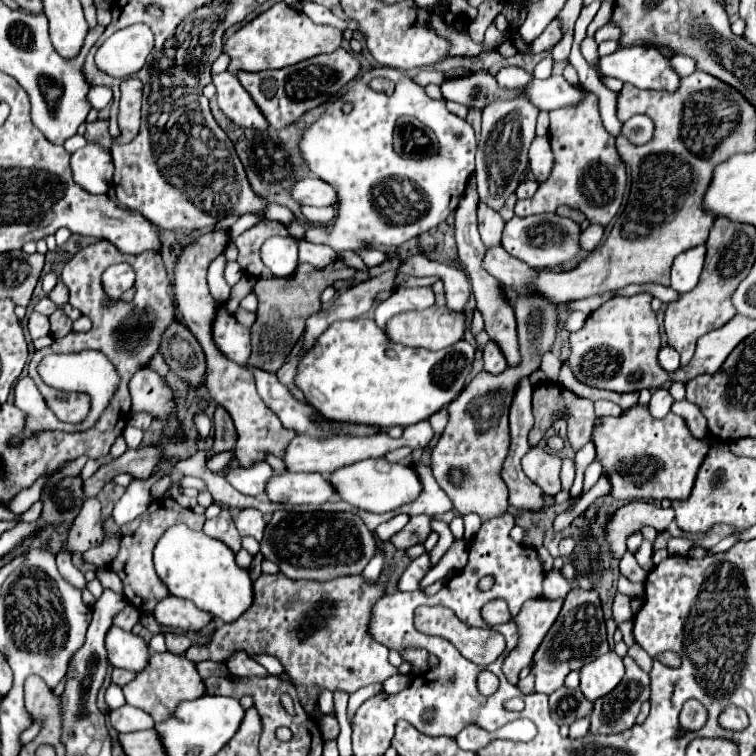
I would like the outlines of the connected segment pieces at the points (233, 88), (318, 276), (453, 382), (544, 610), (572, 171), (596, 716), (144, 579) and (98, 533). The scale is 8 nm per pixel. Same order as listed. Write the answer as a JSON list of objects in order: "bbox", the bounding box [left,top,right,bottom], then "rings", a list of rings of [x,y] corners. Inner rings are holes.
[{"bbox":[212,72,268,130],"rings":[[[222,72],[212,76],[212,84],[216,86],[216,100],[220,110],[238,126],[252,130],[268,130],[268,120],[258,110],[250,94],[242,88],[238,78],[230,72]]]},{"bbox":[250,262,354,372],"rings":[[[332,262],[322,270],[314,270],[310,264],[300,264],[296,268],[296,276],[292,280],[274,278],[274,280],[258,280],[254,284],[254,294],[258,298],[256,322],[252,326],[252,356],[250,366],[262,368],[266,372],[278,372],[284,360],[290,356],[296,342],[304,332],[304,322],[310,314],[320,310],[320,294],[326,286],[336,280],[346,280],[354,274],[354,268],[344,266],[342,262]],[[296,334],[296,336],[294,336]]]},{"bbox":[298,316,476,428],"rings":[[[364,316],[346,322],[334,322],[314,344],[314,348],[298,364],[298,388],[308,402],[330,420],[352,424],[374,424],[380,428],[412,426],[428,420],[438,410],[446,408],[464,388],[466,378],[476,358],[474,346],[466,340],[442,350],[414,350],[392,342],[384,330],[378,330],[374,318]]]},{"bbox":[502,598,562,684],"rings":[[[534,598],[534,600],[528,600],[522,606],[520,614],[514,618],[520,632],[518,646],[504,658],[504,664],[502,664],[502,672],[510,684],[516,684],[518,672],[524,666],[530,666],[530,658],[538,648],[538,642],[542,642],[542,638],[554,624],[560,608],[562,608],[562,598],[558,600]]]},{"bbox":[514,94,626,226],"rings":[[[590,94],[582,106],[558,108],[550,112],[550,144],[554,152],[554,166],[546,182],[528,200],[518,200],[514,214],[530,216],[554,212],[560,204],[568,204],[586,214],[590,222],[608,226],[616,216],[626,188],[626,166],[616,150],[614,136],[606,132],[598,114],[598,98]]]},{"bbox":[590,656,650,734],"rings":[[[624,656],[626,676],[614,694],[598,698],[592,710],[590,734],[614,734],[634,726],[640,706],[650,698],[650,676],[630,656]]]},{"bbox":[110,498,204,612],"rings":[[[162,498],[162,500],[154,500],[148,510],[144,514],[140,514],[136,520],[128,522],[122,526],[122,538],[120,538],[120,552],[118,556],[112,560],[110,568],[120,576],[120,580],[124,582],[124,596],[126,600],[136,606],[142,612],[154,612],[156,604],[162,598],[168,598],[170,590],[166,588],[166,584],[160,582],[156,570],[154,570],[154,562],[152,562],[152,550],[158,542],[158,538],[174,524],[182,522],[192,530],[202,530],[204,524],[204,516],[194,514],[188,508],[182,508],[176,500],[170,498]]]},{"bbox":[65,498,102,552],"rings":[[[88,498],[82,506],[82,514],[78,514],[78,522],[70,528],[65,551],[84,552],[92,546],[102,544],[102,526],[100,526],[100,502],[98,498]]]}]

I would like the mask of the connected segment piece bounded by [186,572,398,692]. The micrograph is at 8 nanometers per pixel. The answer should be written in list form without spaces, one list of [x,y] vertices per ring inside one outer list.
[[[282,572],[276,574],[262,574],[254,582],[254,604],[246,614],[242,614],[234,622],[224,622],[212,636],[208,644],[192,644],[186,650],[186,658],[200,662],[200,660],[216,660],[224,662],[236,652],[246,652],[248,656],[256,654],[270,654],[276,656],[282,666],[286,666],[286,672],[294,678],[294,682],[304,688],[328,688],[328,690],[346,690],[354,692],[362,686],[384,682],[386,678],[398,674],[398,668],[394,668],[388,662],[388,648],[372,638],[370,620],[372,610],[376,602],[386,594],[390,572],[380,572],[376,582],[366,582],[362,574],[354,576],[342,576],[328,582],[320,580],[292,580],[284,576]]]

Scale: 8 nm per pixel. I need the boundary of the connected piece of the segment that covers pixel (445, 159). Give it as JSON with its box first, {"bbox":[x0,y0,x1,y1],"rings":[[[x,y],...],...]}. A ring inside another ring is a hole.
{"bbox":[300,68,478,252],"rings":[[[372,68],[370,72],[364,72],[362,78],[360,78],[358,82],[354,82],[354,86],[352,86],[344,96],[336,98],[334,104],[322,114],[322,118],[320,118],[318,122],[314,122],[310,128],[306,128],[306,134],[302,136],[300,154],[302,154],[302,158],[308,162],[308,168],[312,170],[312,174],[314,174],[316,178],[326,180],[326,182],[328,182],[330,186],[334,186],[336,192],[338,192],[338,216],[336,216],[336,220],[334,220],[334,230],[328,234],[328,232],[324,232],[324,228],[308,228],[306,234],[304,234],[304,240],[308,240],[308,242],[318,242],[318,244],[328,244],[328,246],[334,248],[336,252],[342,252],[342,250],[372,248],[372,246],[380,246],[380,244],[384,244],[384,246],[400,246],[402,242],[406,242],[406,240],[410,240],[410,238],[416,238],[416,236],[420,236],[420,234],[424,234],[424,232],[436,228],[440,222],[444,222],[444,220],[448,218],[448,214],[450,214],[452,210],[456,210],[456,206],[458,206],[458,202],[460,202],[460,198],[462,198],[462,194],[464,194],[464,188],[466,188],[466,184],[468,184],[468,178],[470,178],[472,170],[475,170],[477,146],[478,143],[474,128],[472,128],[466,120],[462,120],[462,118],[454,116],[452,112],[448,112],[444,98],[442,98],[442,100],[432,100],[432,98],[428,98],[426,92],[424,92],[424,88],[418,86],[412,78],[408,78],[402,70],[396,70],[396,68]],[[378,76],[390,78],[390,80],[396,84],[396,90],[394,90],[392,96],[386,96],[386,94],[382,94],[382,92],[376,92],[376,90],[372,90],[372,88],[368,86],[368,82],[370,82],[372,78],[378,78]],[[344,104],[352,104],[352,110],[350,110],[350,112],[344,112],[344,110],[342,110]],[[400,114],[412,114],[414,118],[422,120],[422,124],[426,124],[428,128],[432,128],[432,132],[434,132],[436,138],[438,138],[438,152],[436,152],[434,156],[421,156],[418,160],[415,157],[400,158],[400,156],[394,152],[394,148],[392,148],[392,130],[394,130],[394,122],[396,122],[396,118],[398,118]]]}

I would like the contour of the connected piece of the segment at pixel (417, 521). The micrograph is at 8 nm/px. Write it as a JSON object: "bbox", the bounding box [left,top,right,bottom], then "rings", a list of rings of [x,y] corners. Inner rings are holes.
{"bbox":[390,516,432,550],"rings":[[[412,516],[408,520],[408,524],[390,538],[390,542],[398,550],[408,550],[408,548],[412,548],[416,544],[424,544],[430,534],[432,534],[430,518],[428,516]]]}

